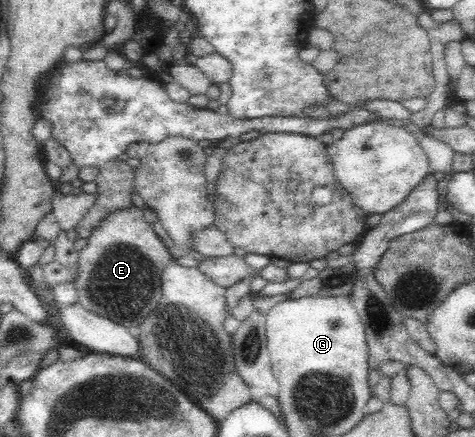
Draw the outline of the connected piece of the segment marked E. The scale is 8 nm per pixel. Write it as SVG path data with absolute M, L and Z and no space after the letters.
M133 204L128 208L109 212L93 229L93 233L87 237L87 244L79 251L76 264L79 273L74 284L78 294L78 303L90 313L115 321L127 329L139 325L159 305L162 298L161 273L168 261L173 259L161 238L155 234L153 226L145 220L143 210L144 207L139 208Z

